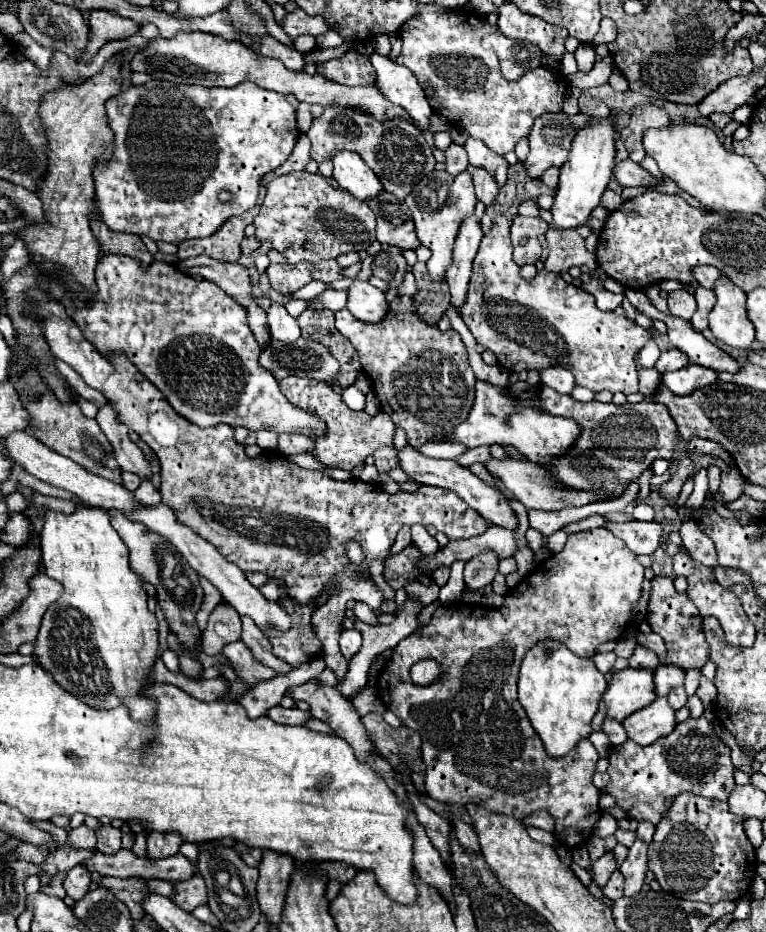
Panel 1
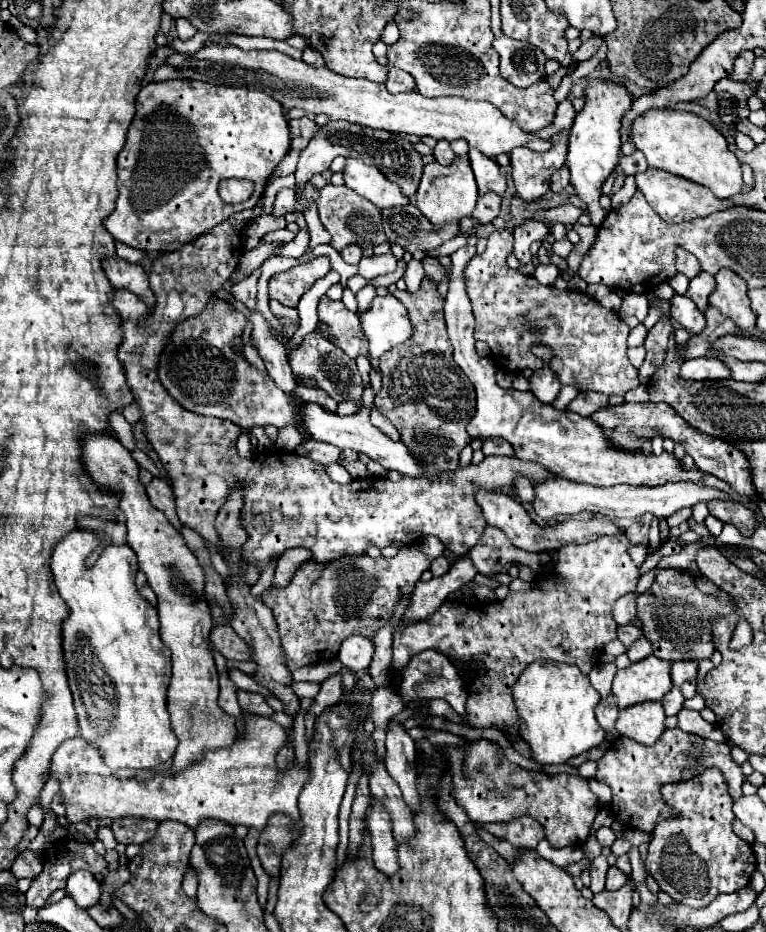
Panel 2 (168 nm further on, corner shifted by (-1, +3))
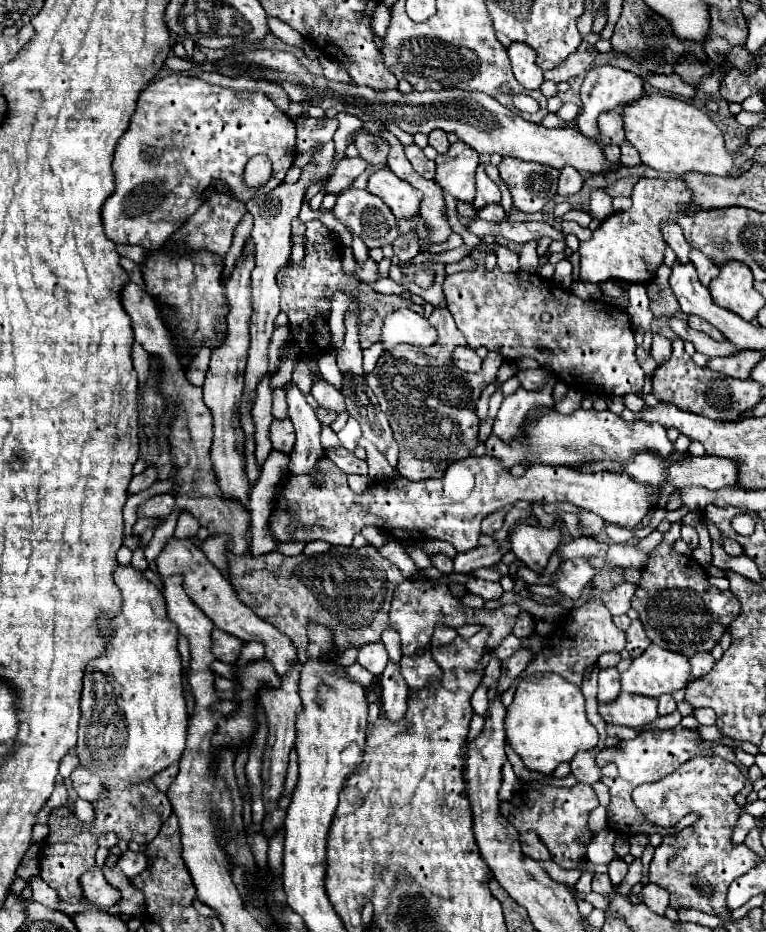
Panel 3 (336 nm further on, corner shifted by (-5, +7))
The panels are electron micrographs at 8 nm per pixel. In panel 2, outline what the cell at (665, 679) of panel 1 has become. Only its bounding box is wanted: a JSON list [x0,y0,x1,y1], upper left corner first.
[671,661,697,687]

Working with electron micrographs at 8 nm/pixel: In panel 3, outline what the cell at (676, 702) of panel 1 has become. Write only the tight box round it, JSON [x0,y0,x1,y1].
[659,693,677,715]

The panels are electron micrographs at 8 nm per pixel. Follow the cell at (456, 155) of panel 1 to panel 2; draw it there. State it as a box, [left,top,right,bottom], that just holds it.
[433,141,455,165]

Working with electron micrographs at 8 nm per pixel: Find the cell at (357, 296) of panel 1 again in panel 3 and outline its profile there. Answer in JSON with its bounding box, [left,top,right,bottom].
[381,309,437,347]

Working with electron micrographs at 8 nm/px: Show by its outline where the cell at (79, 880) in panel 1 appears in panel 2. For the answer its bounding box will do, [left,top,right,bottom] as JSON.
[67,871,99,909]

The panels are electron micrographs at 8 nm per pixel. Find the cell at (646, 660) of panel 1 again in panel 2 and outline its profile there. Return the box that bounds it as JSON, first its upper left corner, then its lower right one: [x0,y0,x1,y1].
[627,637,653,663]

